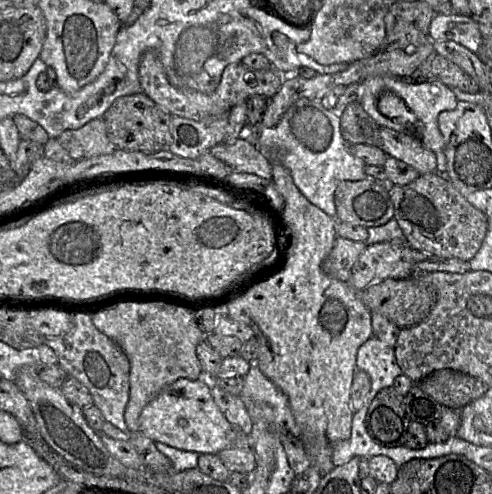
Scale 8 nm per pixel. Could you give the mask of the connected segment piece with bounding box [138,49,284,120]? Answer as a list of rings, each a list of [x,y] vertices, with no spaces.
[[[148,49],[142,54],[138,73],[141,92],[146,94],[171,116],[192,120],[202,120],[206,117],[228,113],[233,106],[240,102],[245,102],[253,95],[262,95],[270,98],[279,90],[284,80],[283,75],[274,70],[271,65],[269,69],[254,70],[241,63],[232,63],[225,67],[218,87],[210,94],[190,88],[178,88],[169,82],[158,52],[155,49]]]

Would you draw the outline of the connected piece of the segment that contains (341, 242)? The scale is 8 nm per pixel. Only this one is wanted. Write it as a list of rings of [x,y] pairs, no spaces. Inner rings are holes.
[[[336,237],[331,252],[322,264],[323,272],[331,278],[347,283],[353,265],[366,247],[364,242]]]

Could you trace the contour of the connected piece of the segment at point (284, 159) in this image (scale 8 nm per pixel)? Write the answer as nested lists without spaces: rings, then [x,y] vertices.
[[[319,99],[297,100],[273,127],[261,132],[254,145],[271,165],[283,165],[303,196],[332,218],[336,215],[334,192],[338,183],[367,178],[365,163],[349,151],[341,135],[339,113],[324,108]]]

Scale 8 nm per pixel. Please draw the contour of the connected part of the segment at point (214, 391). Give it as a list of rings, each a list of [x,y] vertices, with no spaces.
[[[212,383],[211,396],[228,422],[248,437],[252,430],[252,422],[242,399],[223,391]]]

